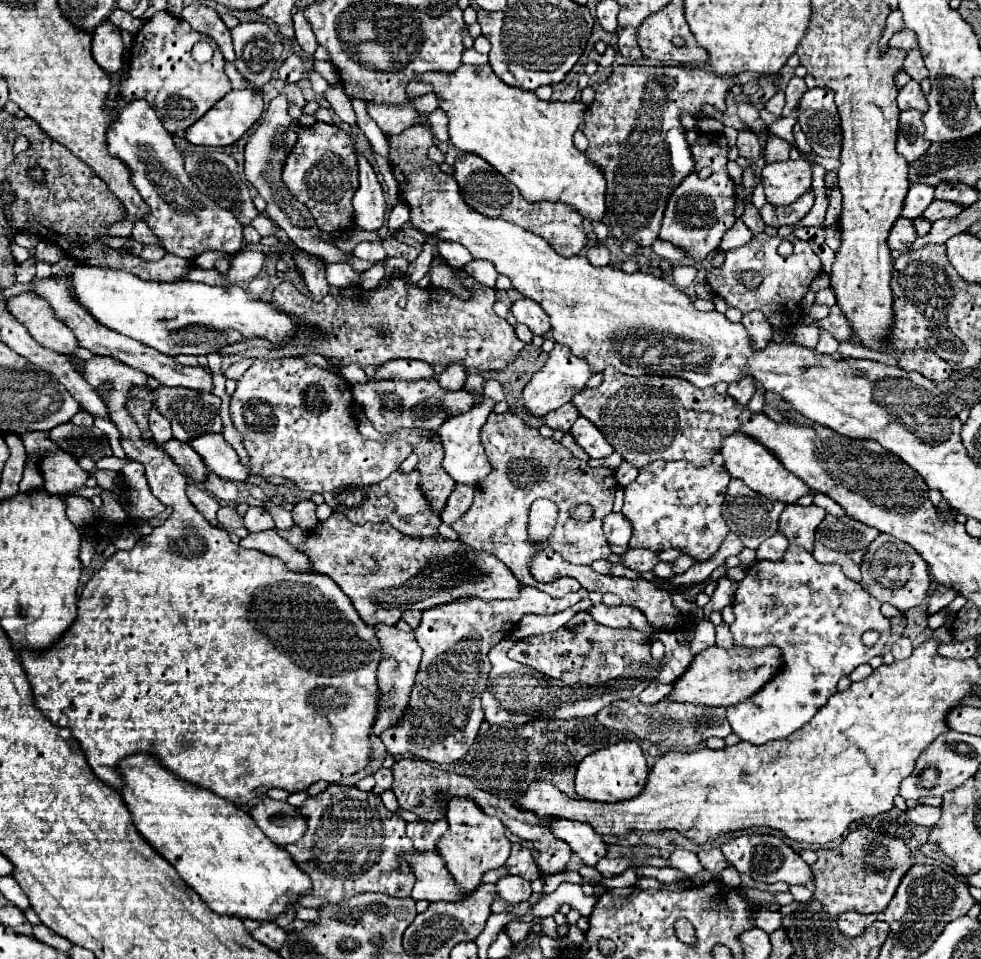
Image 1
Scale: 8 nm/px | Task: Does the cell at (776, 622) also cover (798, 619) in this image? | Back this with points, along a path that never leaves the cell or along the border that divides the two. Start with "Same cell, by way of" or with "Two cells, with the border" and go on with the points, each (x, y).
Same cell, by way of (787, 620)

